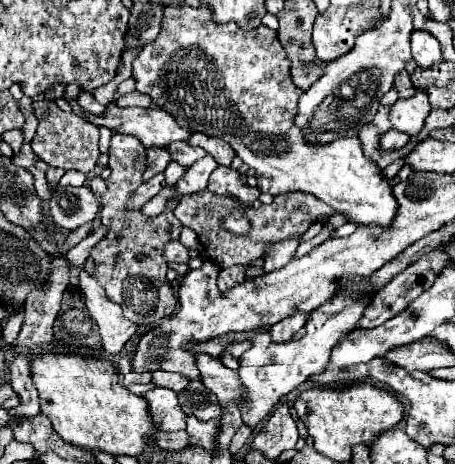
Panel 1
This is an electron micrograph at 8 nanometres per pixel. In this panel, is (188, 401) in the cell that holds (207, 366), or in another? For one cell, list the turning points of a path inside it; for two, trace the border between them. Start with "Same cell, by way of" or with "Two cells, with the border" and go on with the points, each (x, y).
Two cells, with the border (199, 379), (202, 385), (206, 386), (206, 389), (211, 390), (215, 394), (222, 409)

